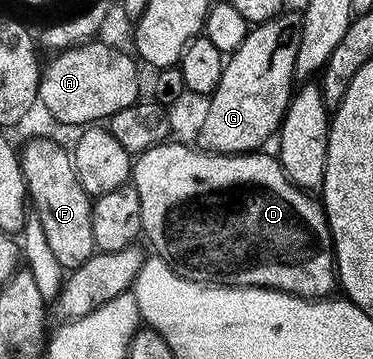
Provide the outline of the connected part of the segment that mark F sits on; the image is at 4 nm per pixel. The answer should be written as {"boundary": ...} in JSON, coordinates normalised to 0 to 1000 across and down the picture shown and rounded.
{"boundary":[[[86,390],[48,423],[75,552],[91,599],[113,618],[126,682],[172,752],[220,741],[257,699],[252,630],[247,627],[249,549],[220,529],[209,485],[198,474],[193,426],[180,409],[139,390]]]}

